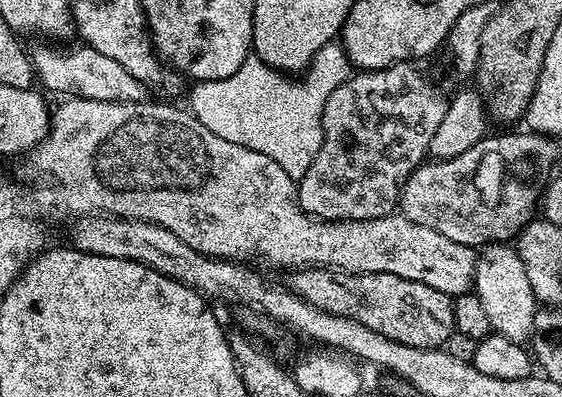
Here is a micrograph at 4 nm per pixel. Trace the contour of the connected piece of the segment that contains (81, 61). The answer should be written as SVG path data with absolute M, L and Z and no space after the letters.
M41 44L32 55L33 72L38 83L42 82L45 86L53 86L53 90L60 96L72 96L74 98L86 98L87 100L99 100L100 102L139 102L142 101L143 92L146 93L147 87L123 64L116 60L111 60L111 56L103 56L95 52L95 48L84 44L77 44L71 50L56 50L56 45Z

